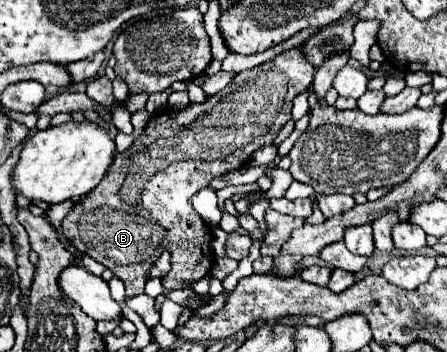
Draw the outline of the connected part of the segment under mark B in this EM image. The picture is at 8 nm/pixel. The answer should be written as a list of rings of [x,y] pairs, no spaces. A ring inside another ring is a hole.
[[[297,46],[277,54],[265,64],[237,74],[227,90],[209,96],[203,104],[189,104],[183,110],[165,108],[153,114],[143,134],[125,152],[119,152],[115,156],[115,164],[111,166],[105,180],[73,206],[73,210],[63,220],[61,232],[81,254],[91,256],[93,260],[109,268],[125,284],[127,298],[143,294],[143,286],[149,276],[147,272],[163,252],[171,252],[173,264],[171,272],[163,280],[163,286],[167,290],[185,288],[187,284],[201,280],[213,264],[213,232],[209,224],[203,222],[193,210],[191,196],[205,188],[211,178],[243,168],[257,148],[273,144],[279,130],[285,126],[287,120],[291,120],[293,98],[309,88],[309,84],[313,82],[313,74],[315,66],[311,66],[311,62],[307,64],[307,58],[303,58],[303,50],[299,50]]]

